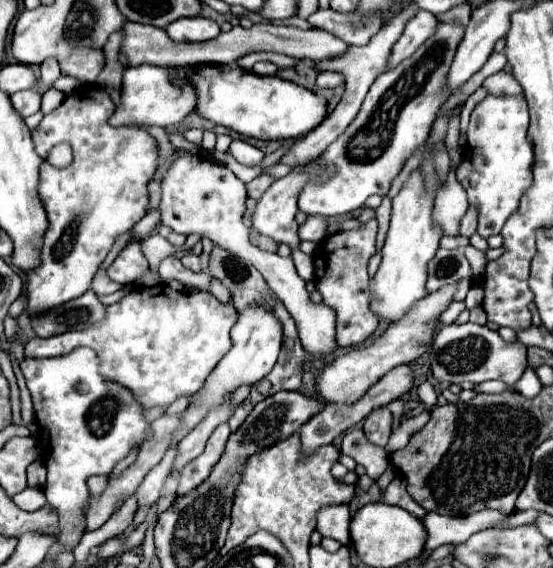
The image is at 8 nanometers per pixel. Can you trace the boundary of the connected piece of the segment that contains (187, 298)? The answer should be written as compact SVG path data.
M157 284L151 288L133 290L123 300L107 306L105 322L91 326L79 332L65 332L51 338L31 338L25 344L25 358L53 358L69 354L75 346L89 346L99 356L99 370L105 378L115 380L129 390L143 402L147 408L153 406L169 406L181 394L195 394L217 366L217 362L227 354L231 346L229 330L237 320L235 308L231 304L221 304L211 292L177 292L167 284Z

